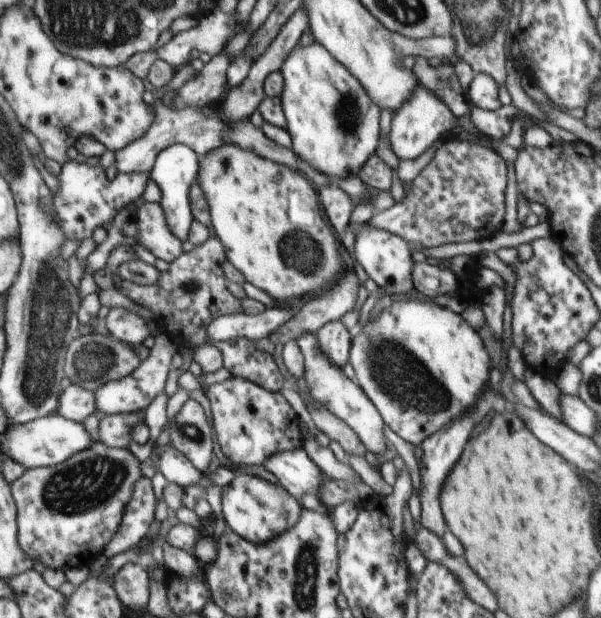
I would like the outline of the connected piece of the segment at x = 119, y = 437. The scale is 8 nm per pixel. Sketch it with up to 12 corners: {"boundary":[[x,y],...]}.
{"boundary":[[141,412],[103,415],[99,441],[128,448]]}

